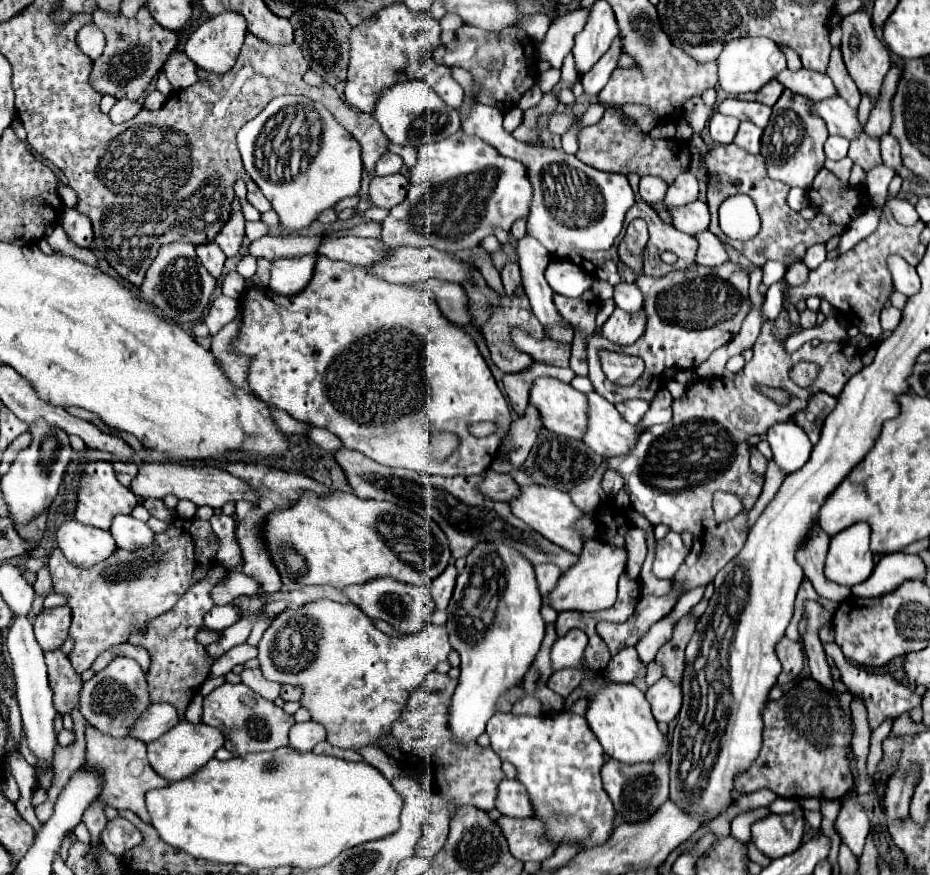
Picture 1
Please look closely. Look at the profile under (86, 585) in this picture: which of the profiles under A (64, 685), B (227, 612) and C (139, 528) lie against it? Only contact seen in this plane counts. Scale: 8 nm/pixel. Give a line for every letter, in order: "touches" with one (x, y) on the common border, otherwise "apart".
A: touches (72, 666)
B: apart
C: touches (140, 548)

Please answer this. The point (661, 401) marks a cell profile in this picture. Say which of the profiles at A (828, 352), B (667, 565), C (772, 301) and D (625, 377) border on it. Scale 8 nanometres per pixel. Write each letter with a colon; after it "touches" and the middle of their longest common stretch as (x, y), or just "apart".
A: touches (664, 422)
B: apart
C: apart
D: apart

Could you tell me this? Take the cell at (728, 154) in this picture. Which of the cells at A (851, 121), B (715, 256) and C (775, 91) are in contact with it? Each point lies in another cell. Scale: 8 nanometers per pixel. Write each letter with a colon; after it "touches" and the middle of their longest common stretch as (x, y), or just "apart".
A: apart
B: touches (716, 236)
C: apart

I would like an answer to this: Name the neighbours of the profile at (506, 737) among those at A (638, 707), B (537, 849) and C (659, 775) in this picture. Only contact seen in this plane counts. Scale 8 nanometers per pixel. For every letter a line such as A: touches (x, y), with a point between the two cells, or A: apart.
A: touches (594, 734)
B: touches (544, 832)
C: touches (605, 790)

